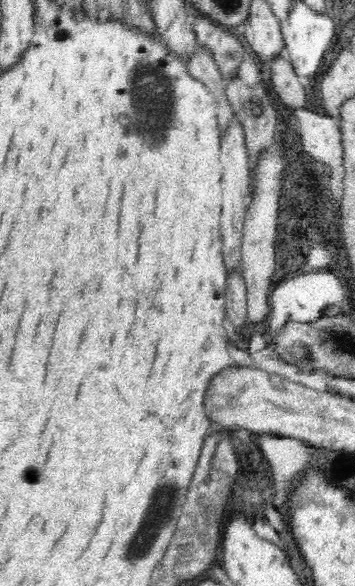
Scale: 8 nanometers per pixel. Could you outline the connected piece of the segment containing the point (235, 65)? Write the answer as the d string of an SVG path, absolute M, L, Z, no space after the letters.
M194 16L193 31L197 36L197 43L203 48L208 48L212 53L212 59L216 61L222 76L226 80L232 76L238 76L240 64L244 60L246 45L232 35L230 29L224 29L220 25L214 25L206 17Z

